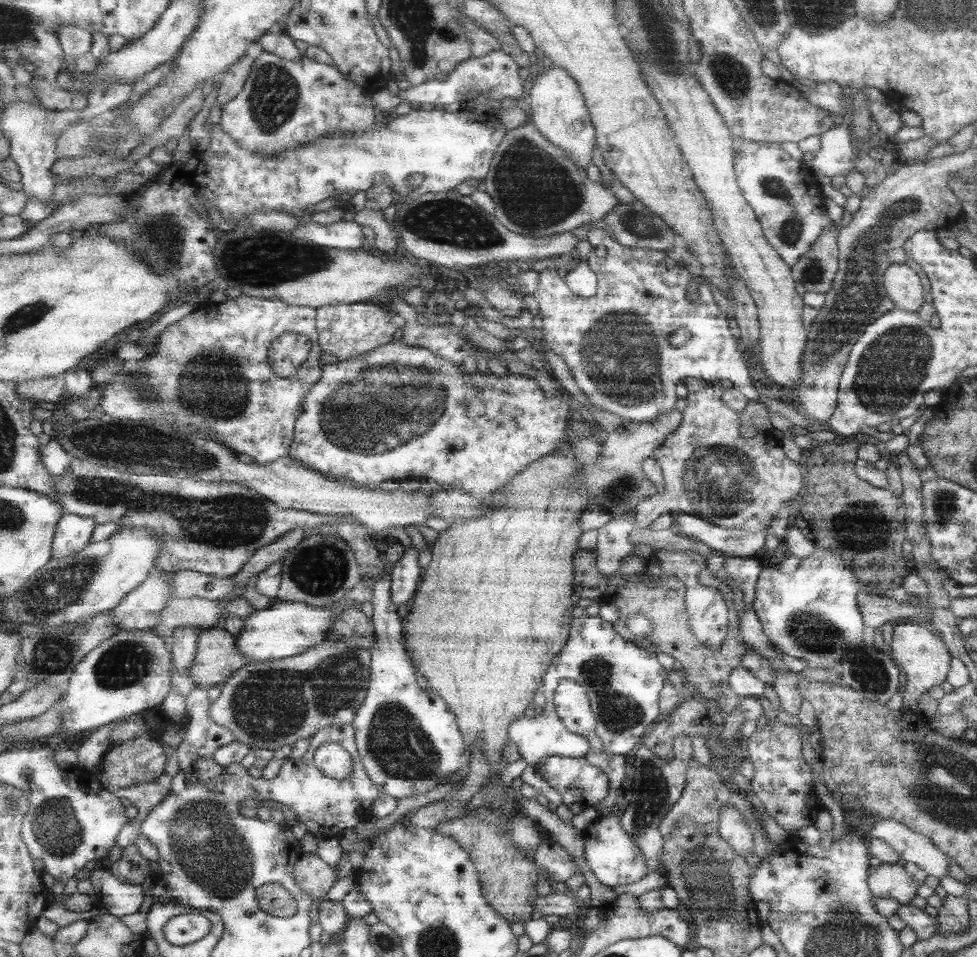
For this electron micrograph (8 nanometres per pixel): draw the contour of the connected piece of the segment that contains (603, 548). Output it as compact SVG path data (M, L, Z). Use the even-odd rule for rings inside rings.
M626 515L610 519L598 529L596 549L598 570L609 577L620 567L621 561L633 554L633 544L629 541L630 533L635 529L635 517Z

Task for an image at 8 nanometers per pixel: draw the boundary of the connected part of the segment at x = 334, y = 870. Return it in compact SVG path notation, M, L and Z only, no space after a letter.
M303 854L295 865L295 877L300 887L316 900L328 896L334 889L339 881L338 874L338 868L318 854Z

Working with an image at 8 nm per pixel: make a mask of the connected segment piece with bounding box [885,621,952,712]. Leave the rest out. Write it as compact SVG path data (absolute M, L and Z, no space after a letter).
M901 621L894 625L892 641L886 645L885 650L906 676L903 709L915 712L918 698L930 688L940 686L942 682L945 682L951 667L950 651L939 635L935 635L928 627L907 621Z

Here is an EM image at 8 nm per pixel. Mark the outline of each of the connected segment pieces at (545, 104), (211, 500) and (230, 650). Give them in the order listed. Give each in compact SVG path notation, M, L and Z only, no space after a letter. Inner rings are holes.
M550 66L548 71L536 76L525 105L532 124L538 132L560 150L563 150L577 167L586 169L592 163L595 145L595 128L591 123L581 89L563 68Z
M74 458L72 461L71 469L64 474L64 476L56 478L56 488L58 496L60 497L63 507L66 512L72 514L84 515L85 517L94 517L99 520L99 524L106 524L112 521L120 521L121 529L126 527L148 527L154 529L164 540L165 547L163 548L162 555L156 563L156 572L162 571L163 573L180 572L183 570L195 570L203 572L204 574L211 574L216 578L233 578L250 562L252 556L258 552L263 546L274 544L281 536L284 536L291 530L297 528L303 528L308 532L314 532L317 530L332 530L334 531L339 524L341 517L337 516L324 516L323 514L314 514L305 510L285 509L278 506L272 499L266 498L259 491L252 490L239 482L206 482L205 480L199 480L194 478L180 478L172 475L165 474L134 474L128 471L118 470L116 467L102 466L100 463L90 462L89 460L82 460L81 458Z
M221 626L200 630L199 651L191 676L200 687L223 685L238 669L251 664L251 658L240 650L238 635L232 635Z

